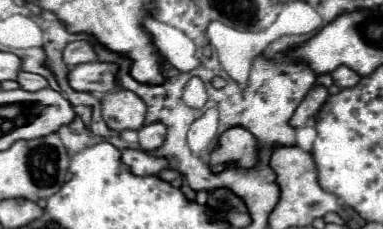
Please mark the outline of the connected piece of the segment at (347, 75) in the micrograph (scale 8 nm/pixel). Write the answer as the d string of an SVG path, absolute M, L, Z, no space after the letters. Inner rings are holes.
M340 66L334 70L334 84L338 88L352 88L358 84L358 80L360 80L360 76L354 70L350 70L348 66Z

